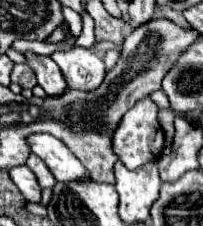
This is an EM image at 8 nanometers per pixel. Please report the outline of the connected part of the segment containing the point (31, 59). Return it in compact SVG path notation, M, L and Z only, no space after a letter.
M27 52L27 64L37 72L39 86L47 92L47 96L61 96L67 92L67 82L59 70L59 66L49 56L37 56Z

